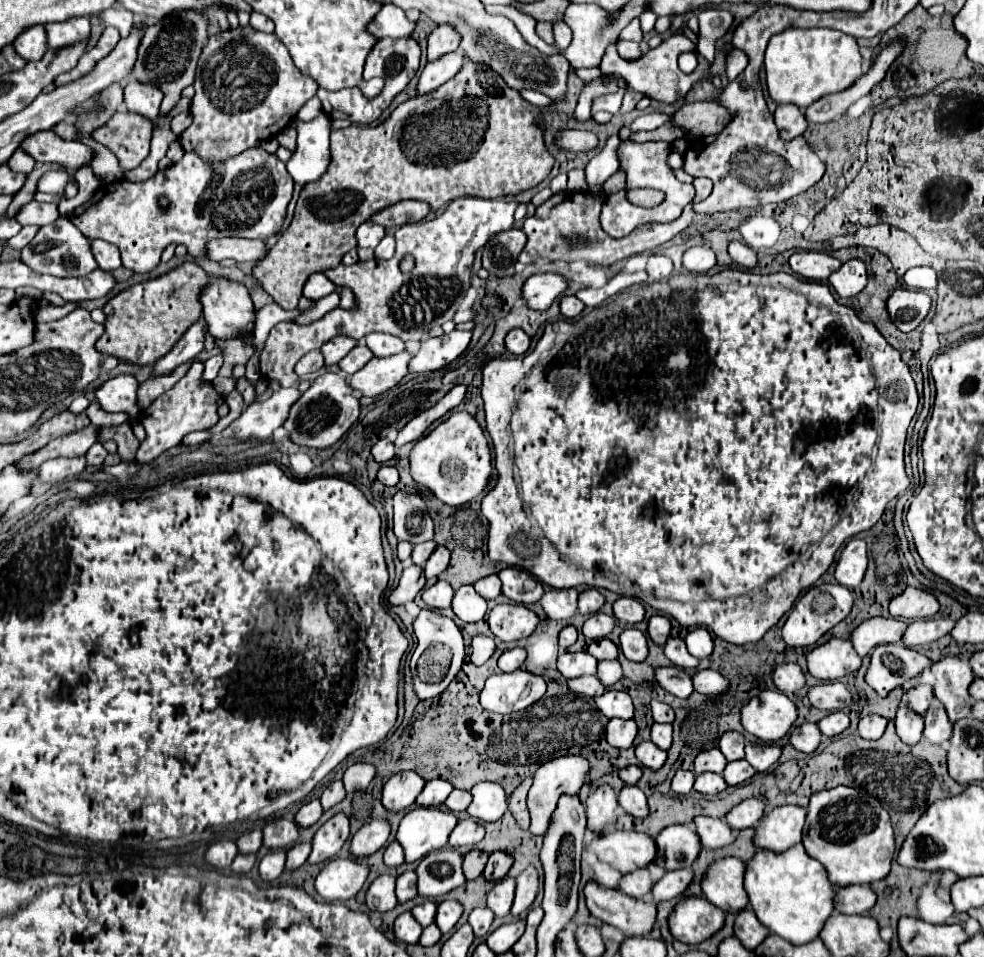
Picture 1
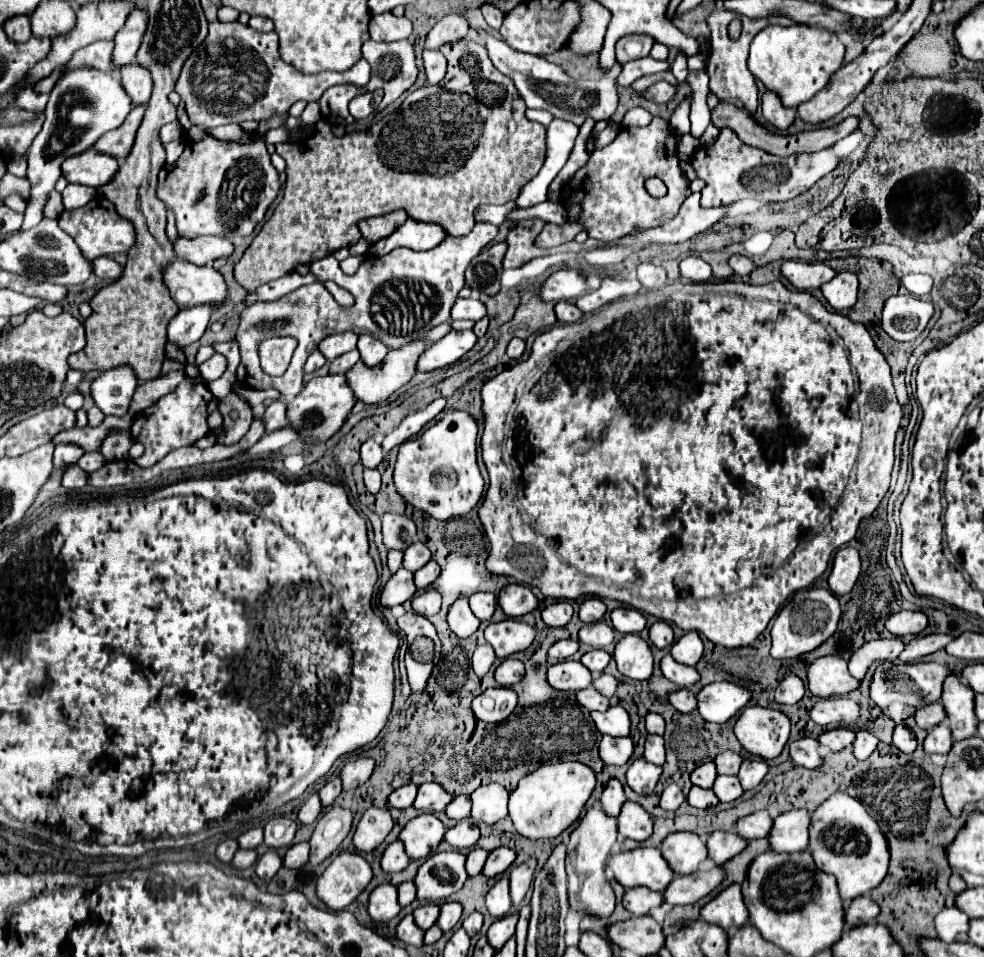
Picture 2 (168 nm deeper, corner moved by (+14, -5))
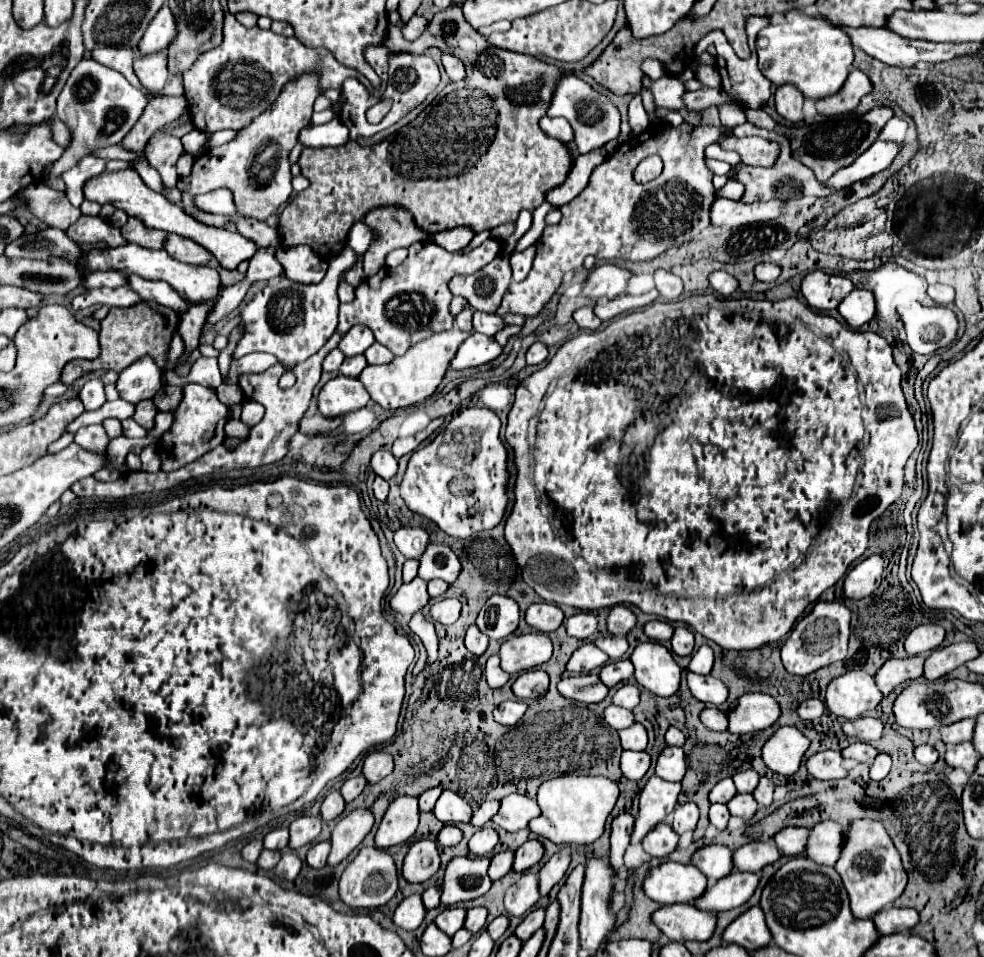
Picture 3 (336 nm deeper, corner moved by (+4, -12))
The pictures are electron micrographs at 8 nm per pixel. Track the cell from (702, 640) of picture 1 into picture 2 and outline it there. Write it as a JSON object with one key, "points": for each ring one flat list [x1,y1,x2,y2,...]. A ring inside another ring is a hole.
{"points":[[690,631,686,633,684,637,680,637,672,647,670,647,670,653,672,657,678,661,678,663,684,663,684,665,696,665,702,657,702,639,696,631]]}

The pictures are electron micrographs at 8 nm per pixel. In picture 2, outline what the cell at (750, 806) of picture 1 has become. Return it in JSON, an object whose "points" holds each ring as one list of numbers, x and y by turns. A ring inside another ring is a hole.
{"points":[[756,811,736,823,736,833,748,841,762,839,770,835,772,825,774,825,774,819,768,815,768,811]]}

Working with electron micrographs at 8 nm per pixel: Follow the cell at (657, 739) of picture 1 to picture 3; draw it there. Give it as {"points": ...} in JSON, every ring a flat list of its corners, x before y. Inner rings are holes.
{"points":[[666,746,656,762,656,776,660,776,662,780,670,780,670,782,680,782,684,778,686,772,686,760,684,760,684,752,678,746]]}

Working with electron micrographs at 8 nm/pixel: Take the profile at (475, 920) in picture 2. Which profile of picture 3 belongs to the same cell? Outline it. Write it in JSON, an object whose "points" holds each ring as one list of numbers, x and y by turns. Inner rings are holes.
{"points":[[498,916,498,918,494,918,494,920,486,926,486,932,490,934,492,940,498,940,498,938,504,934,506,928,508,928,508,918,506,918,506,916]]}

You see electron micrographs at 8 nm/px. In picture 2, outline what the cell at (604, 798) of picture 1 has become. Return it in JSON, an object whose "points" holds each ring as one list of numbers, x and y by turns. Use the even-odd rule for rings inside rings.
{"points":[[590,807,576,829,570,833,568,855,566,855,566,871,568,871,568,903,570,909,576,909,584,915,592,917,610,917,614,913,614,891,606,877,606,863,610,851,616,843,616,819,604,817,602,809]]}

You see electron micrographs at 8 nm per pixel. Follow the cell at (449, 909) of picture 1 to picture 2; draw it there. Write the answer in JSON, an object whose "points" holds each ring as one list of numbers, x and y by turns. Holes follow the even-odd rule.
{"points":[[444,903,440,911,440,921,436,923,442,931,450,931,462,917,462,905,460,903]]}

